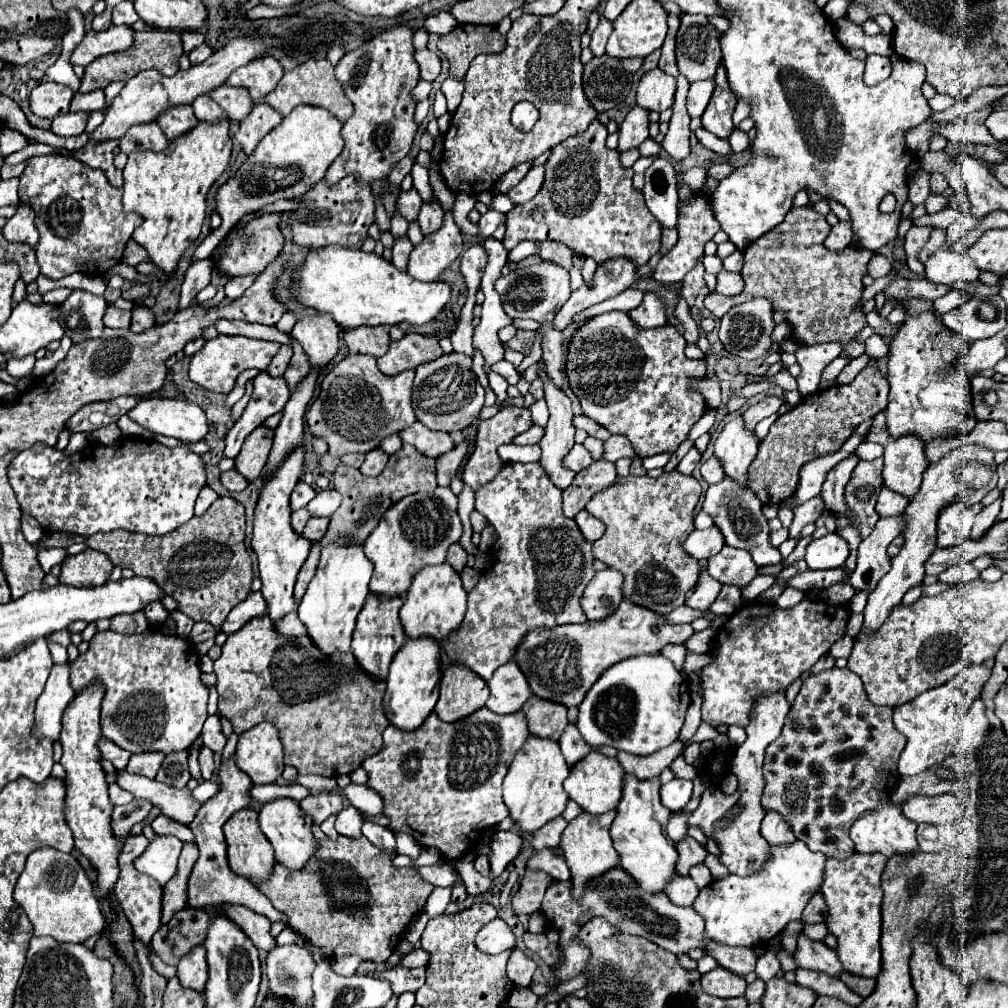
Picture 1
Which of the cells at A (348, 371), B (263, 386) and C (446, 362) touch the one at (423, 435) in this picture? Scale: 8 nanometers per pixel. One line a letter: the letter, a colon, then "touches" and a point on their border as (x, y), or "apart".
A: touches (407, 427)
B: apart
C: touches (432, 429)

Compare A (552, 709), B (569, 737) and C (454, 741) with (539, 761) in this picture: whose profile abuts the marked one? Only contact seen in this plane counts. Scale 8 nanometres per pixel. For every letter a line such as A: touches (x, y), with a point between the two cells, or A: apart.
A: touches (544, 737)
B: touches (562, 756)
C: touches (505, 775)

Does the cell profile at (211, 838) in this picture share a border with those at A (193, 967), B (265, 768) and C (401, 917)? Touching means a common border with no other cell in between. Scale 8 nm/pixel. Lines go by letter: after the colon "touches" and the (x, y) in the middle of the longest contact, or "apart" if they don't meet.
A: apart
B: touches (242, 771)
C: touches (274, 906)

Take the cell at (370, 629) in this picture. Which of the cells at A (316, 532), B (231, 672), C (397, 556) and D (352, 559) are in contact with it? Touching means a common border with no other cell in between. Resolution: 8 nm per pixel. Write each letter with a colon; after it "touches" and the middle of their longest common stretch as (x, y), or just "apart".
A: apart
B: touches (362, 670)
C: touches (383, 599)
D: touches (356, 620)

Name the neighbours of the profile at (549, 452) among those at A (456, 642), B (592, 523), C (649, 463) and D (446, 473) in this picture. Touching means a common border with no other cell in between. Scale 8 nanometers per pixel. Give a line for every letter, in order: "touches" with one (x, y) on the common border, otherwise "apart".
A: touches (547, 477)
B: apart
C: apart
D: apart

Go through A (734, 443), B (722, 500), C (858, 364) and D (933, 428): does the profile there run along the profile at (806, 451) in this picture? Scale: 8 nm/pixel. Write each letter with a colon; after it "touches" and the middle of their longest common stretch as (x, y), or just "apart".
A: touches (750, 464)
B: touches (756, 496)
C: touches (855, 377)
D: touches (888, 392)

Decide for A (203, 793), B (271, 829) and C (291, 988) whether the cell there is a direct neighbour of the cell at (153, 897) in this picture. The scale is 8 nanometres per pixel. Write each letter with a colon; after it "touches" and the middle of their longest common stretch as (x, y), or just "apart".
A: apart
B: apart
C: apart

